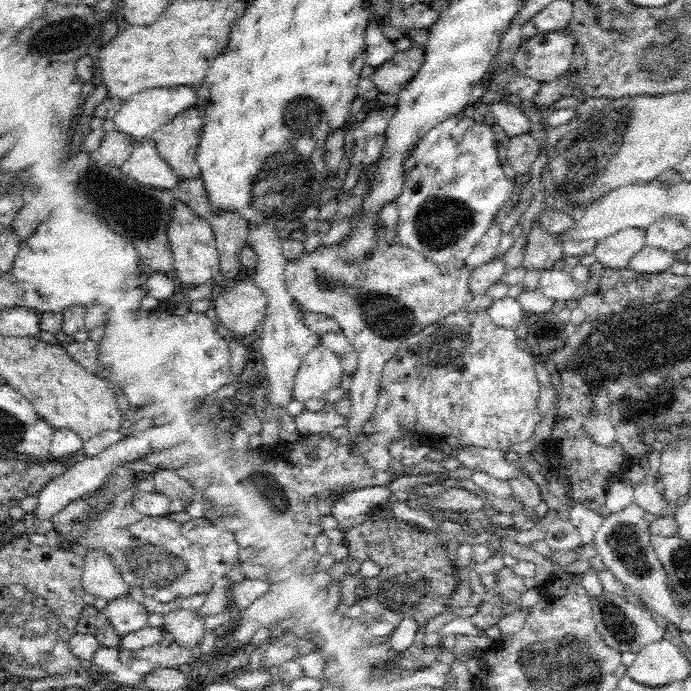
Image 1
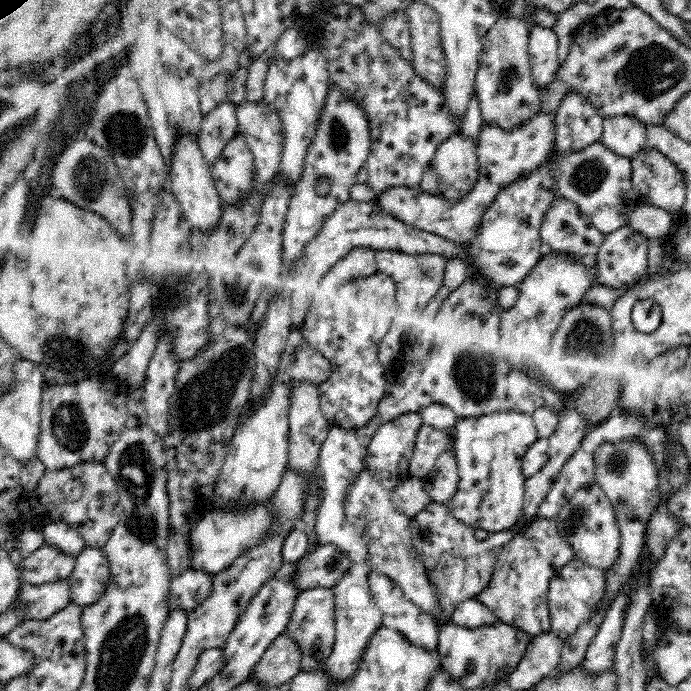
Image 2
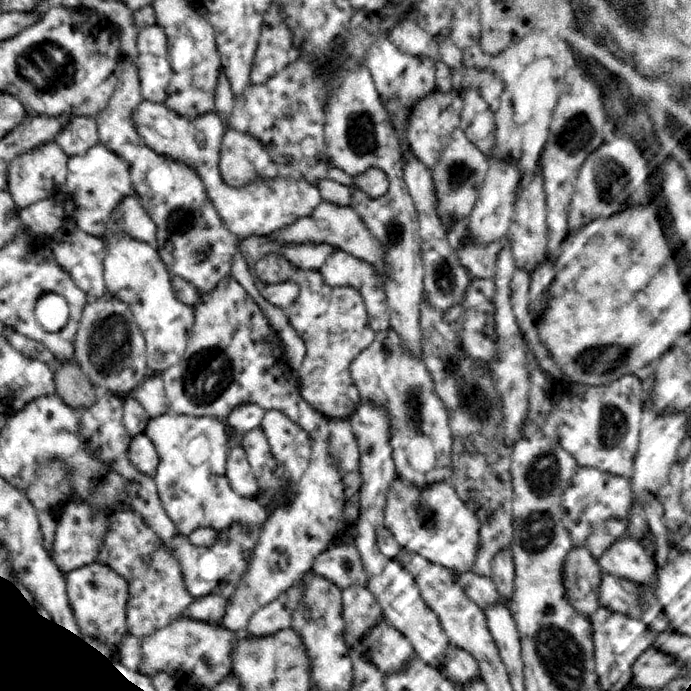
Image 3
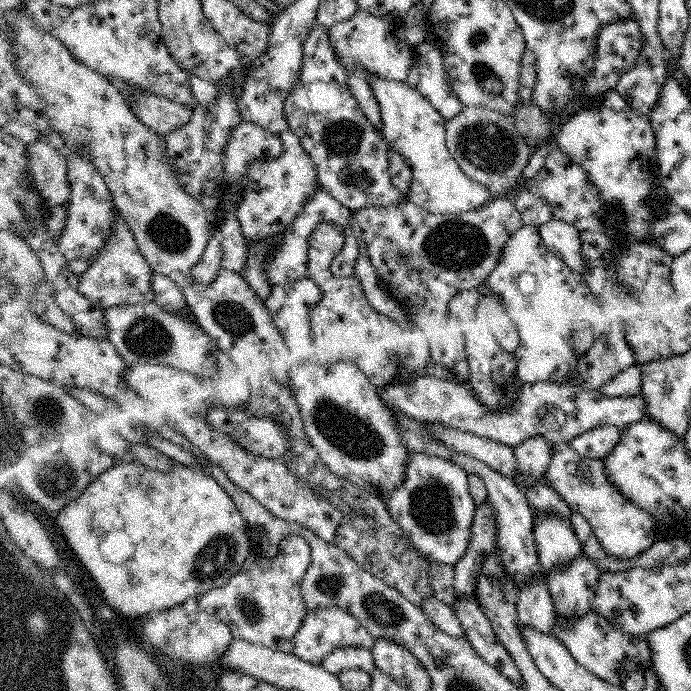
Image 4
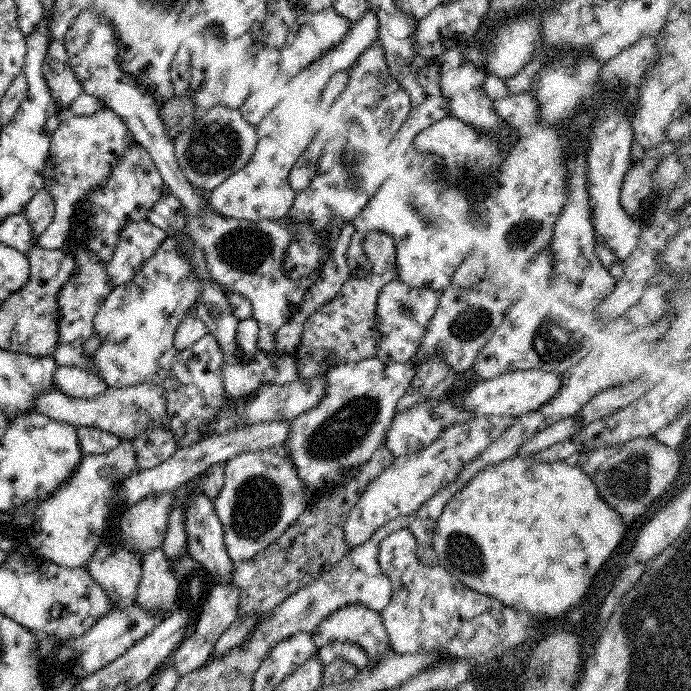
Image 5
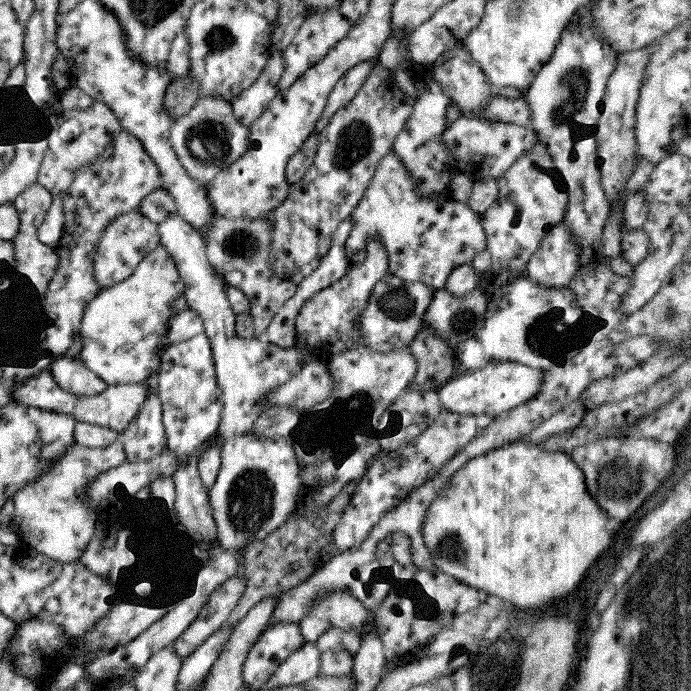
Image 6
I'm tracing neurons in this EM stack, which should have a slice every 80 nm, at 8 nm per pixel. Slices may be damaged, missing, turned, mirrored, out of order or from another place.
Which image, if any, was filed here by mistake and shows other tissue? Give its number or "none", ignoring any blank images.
1

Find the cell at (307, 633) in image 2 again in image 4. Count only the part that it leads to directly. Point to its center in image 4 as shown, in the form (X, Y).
(540, 498)

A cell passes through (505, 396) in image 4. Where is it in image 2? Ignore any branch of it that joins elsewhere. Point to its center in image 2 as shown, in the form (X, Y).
(429, 442)

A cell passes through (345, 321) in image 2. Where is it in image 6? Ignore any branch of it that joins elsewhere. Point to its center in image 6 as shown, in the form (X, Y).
(327, 325)

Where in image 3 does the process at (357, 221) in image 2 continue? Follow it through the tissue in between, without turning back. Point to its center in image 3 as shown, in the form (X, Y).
(344, 227)

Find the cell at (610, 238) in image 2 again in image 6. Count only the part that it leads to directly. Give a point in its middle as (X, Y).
(256, 99)

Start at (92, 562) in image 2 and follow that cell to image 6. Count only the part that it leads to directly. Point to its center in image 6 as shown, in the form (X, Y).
(277, 643)

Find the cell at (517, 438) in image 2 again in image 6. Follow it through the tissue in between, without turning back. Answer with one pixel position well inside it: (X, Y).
(124, 329)

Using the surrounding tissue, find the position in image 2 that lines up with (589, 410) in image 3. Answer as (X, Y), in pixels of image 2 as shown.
(93, 407)

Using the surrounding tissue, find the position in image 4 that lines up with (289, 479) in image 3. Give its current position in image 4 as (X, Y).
(480, 378)

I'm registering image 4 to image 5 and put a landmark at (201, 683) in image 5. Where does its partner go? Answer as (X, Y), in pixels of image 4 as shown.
(489, 681)

